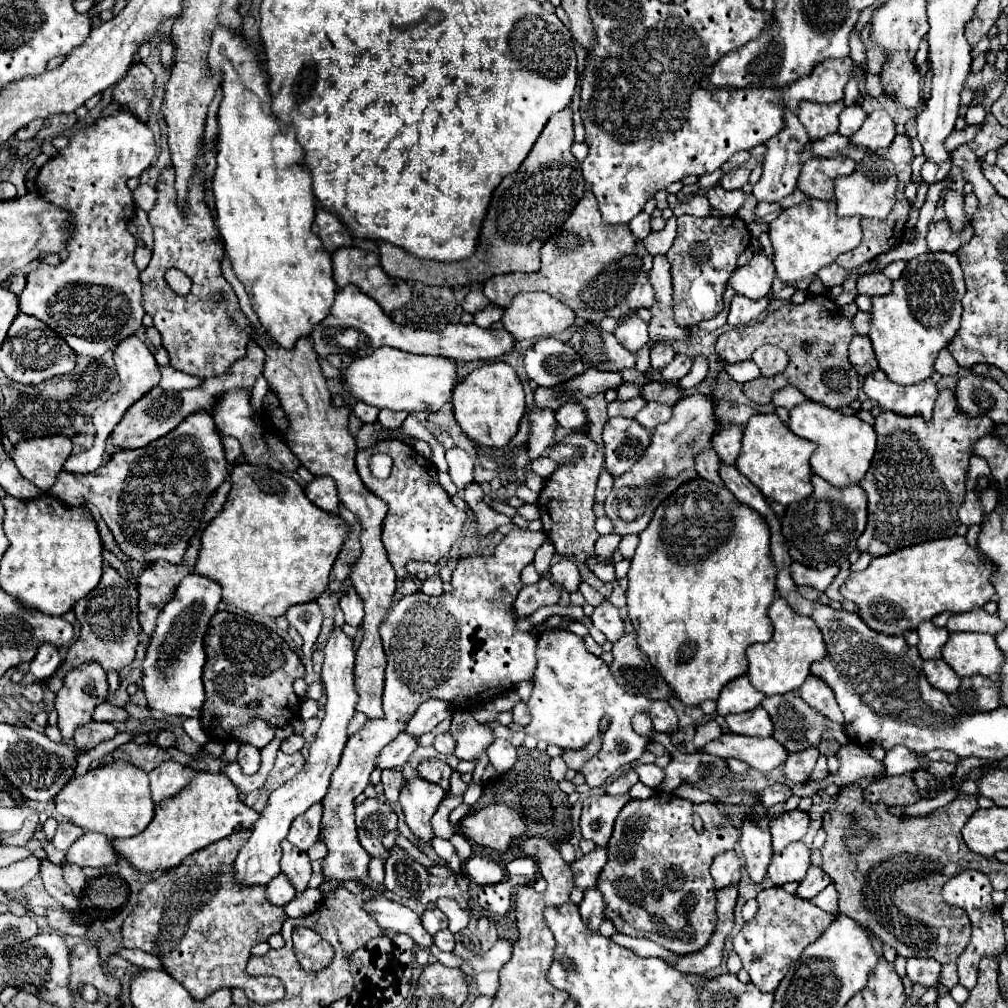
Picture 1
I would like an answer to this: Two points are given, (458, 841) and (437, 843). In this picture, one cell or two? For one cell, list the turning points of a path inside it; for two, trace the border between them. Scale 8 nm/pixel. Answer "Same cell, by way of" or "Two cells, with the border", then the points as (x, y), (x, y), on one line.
Two cells, with the border (449, 840), (451, 842), (451, 845), (455, 848), (457, 857), (461, 860), (461, 863), (463, 865)

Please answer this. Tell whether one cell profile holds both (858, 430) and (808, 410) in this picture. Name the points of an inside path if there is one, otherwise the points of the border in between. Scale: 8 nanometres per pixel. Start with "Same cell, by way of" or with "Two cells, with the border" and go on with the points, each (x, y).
Same cell, by way of (821, 415)

